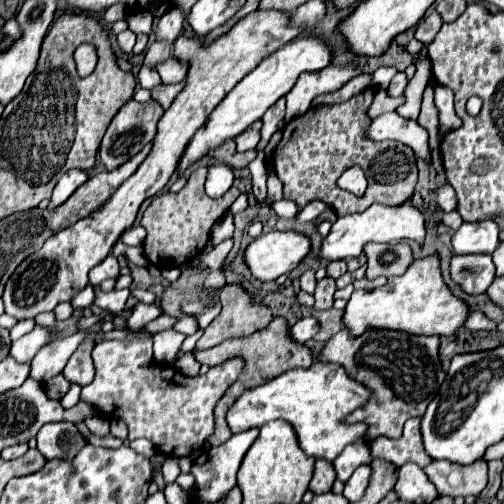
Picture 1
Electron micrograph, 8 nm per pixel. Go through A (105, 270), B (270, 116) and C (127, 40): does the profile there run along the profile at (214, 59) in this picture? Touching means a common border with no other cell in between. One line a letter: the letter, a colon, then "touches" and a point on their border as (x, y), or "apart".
A: touches (94, 266)
B: apart
C: apart

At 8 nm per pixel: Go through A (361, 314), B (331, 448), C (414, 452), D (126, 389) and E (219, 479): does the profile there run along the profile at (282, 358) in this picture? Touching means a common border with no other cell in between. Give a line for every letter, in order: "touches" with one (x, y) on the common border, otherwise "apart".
A: apart
B: touches (256, 387)
C: apart
D: touches (224, 393)
E: touches (220, 444)

